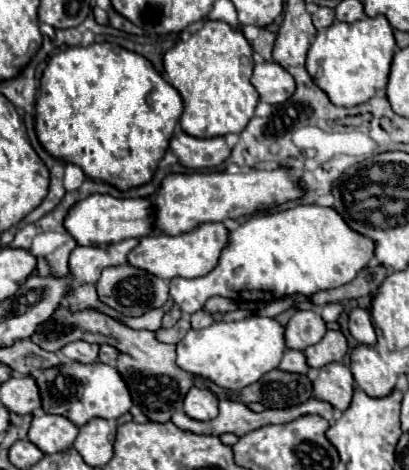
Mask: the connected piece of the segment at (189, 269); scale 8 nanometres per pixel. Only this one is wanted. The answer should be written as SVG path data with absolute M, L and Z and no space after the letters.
M202 223L198 229L182 233L182 235L162 235L152 233L140 237L140 243L128 253L128 263L140 267L160 279L174 279L174 277L202 277L212 267L216 267L220 251L228 243L228 229L222 223Z

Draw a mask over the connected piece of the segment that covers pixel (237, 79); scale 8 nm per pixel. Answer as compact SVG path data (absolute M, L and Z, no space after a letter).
M206 21L206 25L196 31L188 41L176 43L164 55L164 71L168 83L178 89L184 101L184 113L180 117L180 127L192 137L222 137L226 133L240 133L248 121L254 117L254 107L258 103L258 91L250 83L252 77L252 47L240 31L234 31L228 23Z

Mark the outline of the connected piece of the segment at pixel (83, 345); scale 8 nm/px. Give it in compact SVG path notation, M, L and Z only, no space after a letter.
M76 341L68 343L66 347L62 347L62 353L74 361L80 363L100 363L98 359L99 345L90 344L84 341Z

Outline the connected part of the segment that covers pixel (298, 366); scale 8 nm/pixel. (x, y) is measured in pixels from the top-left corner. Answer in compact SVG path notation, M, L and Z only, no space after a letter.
M286 349L282 355L282 361L278 365L280 371L288 371L288 373L308 373L308 365L306 365L306 357L302 351L294 351L294 349Z

